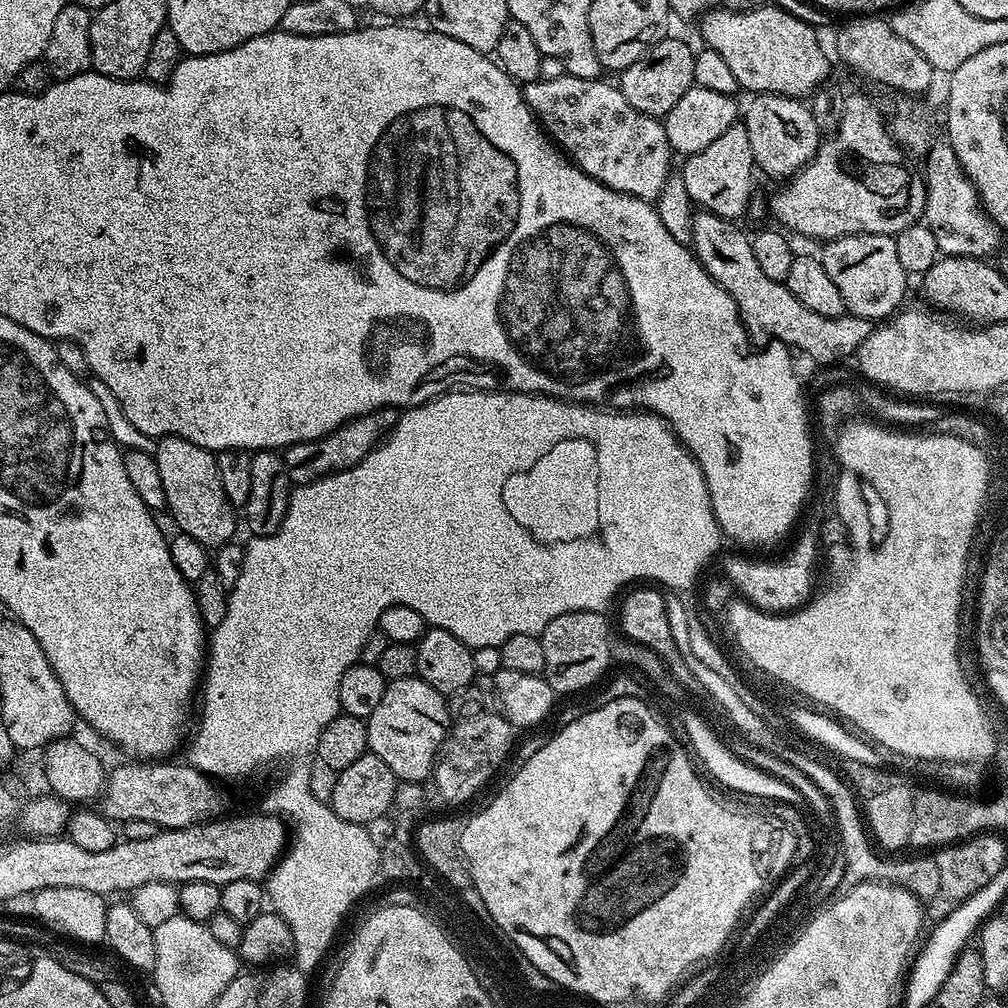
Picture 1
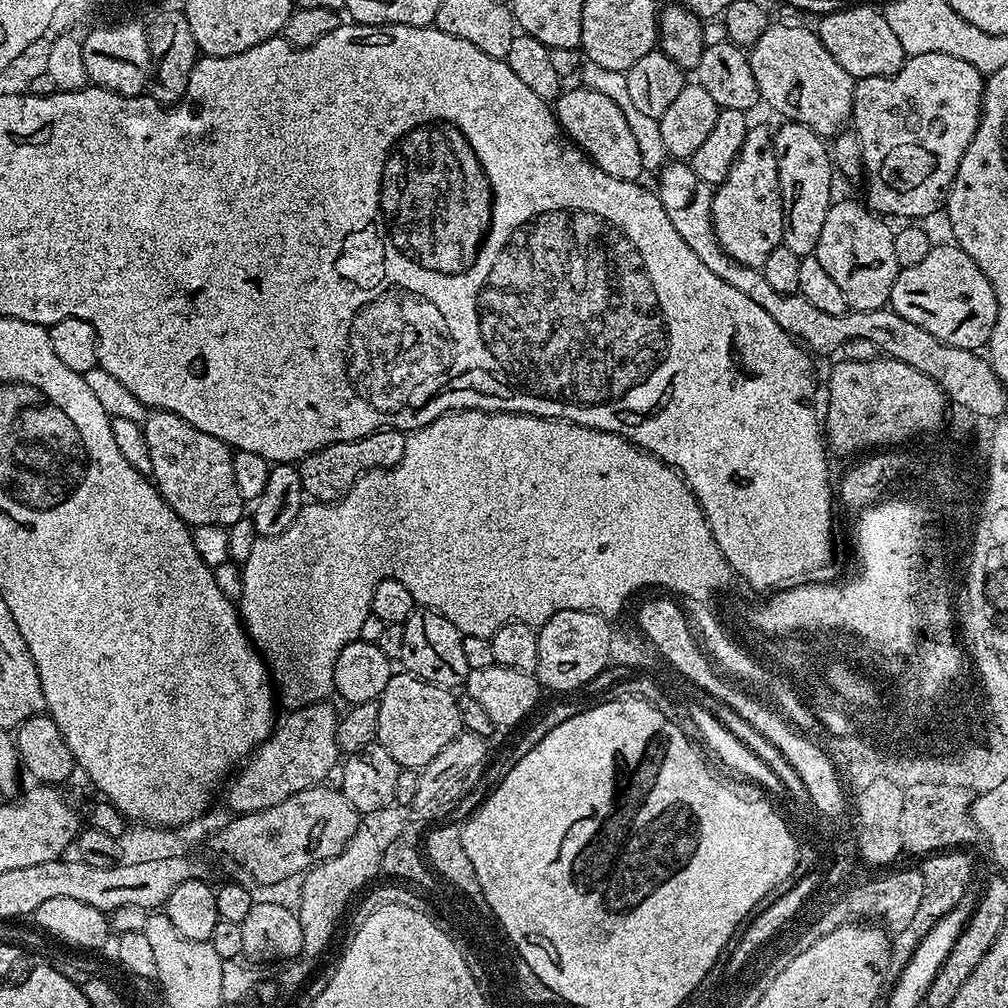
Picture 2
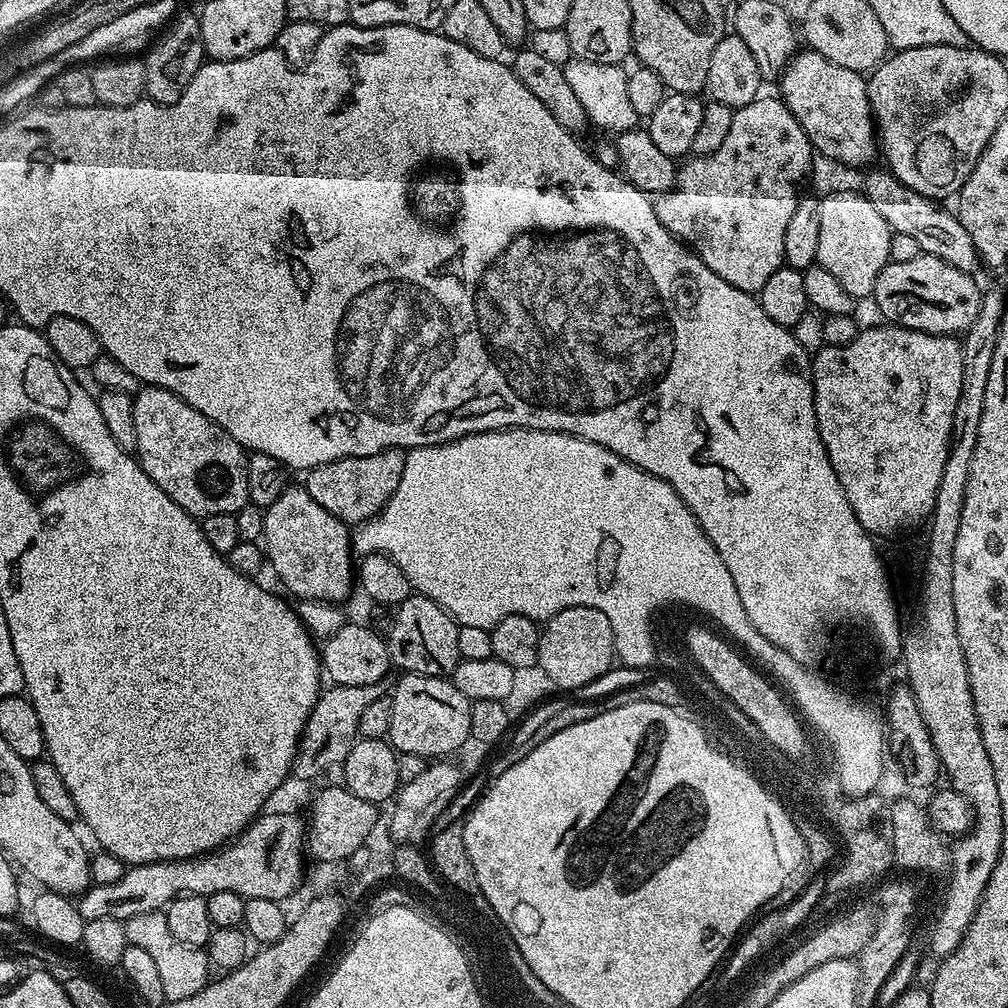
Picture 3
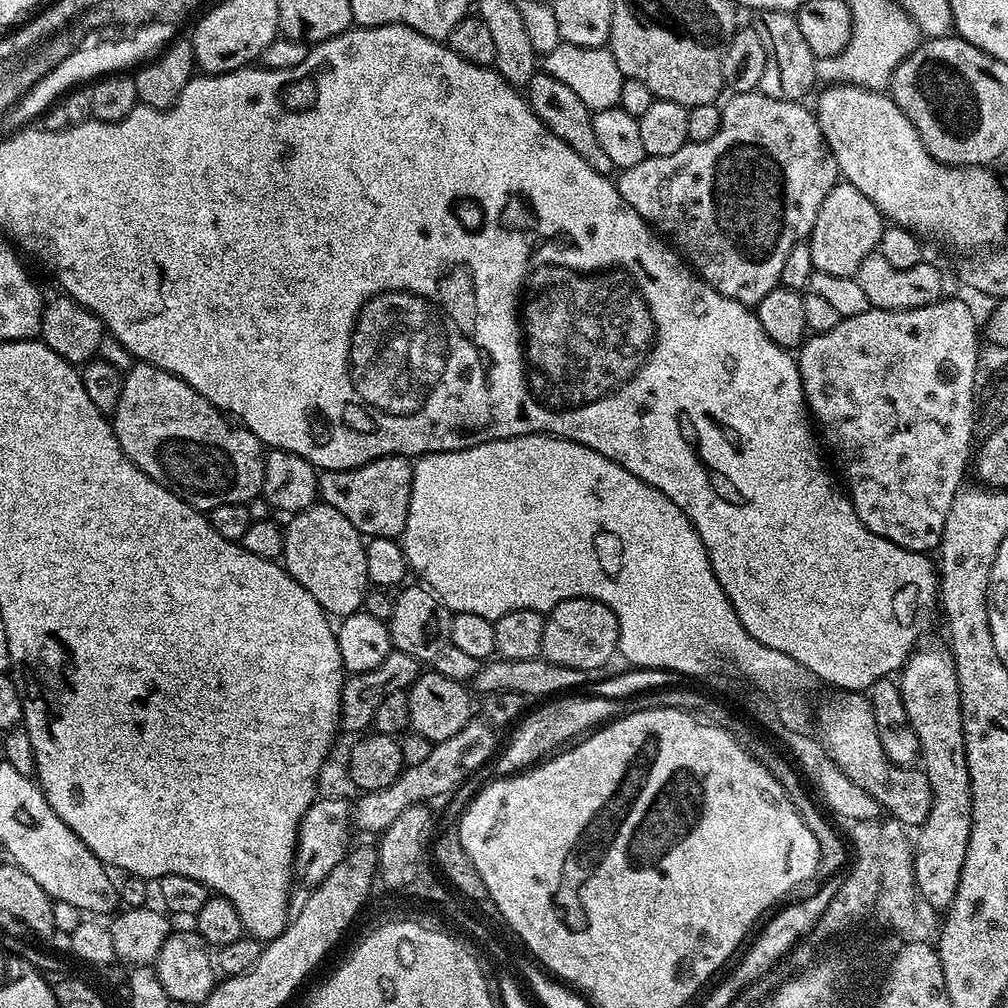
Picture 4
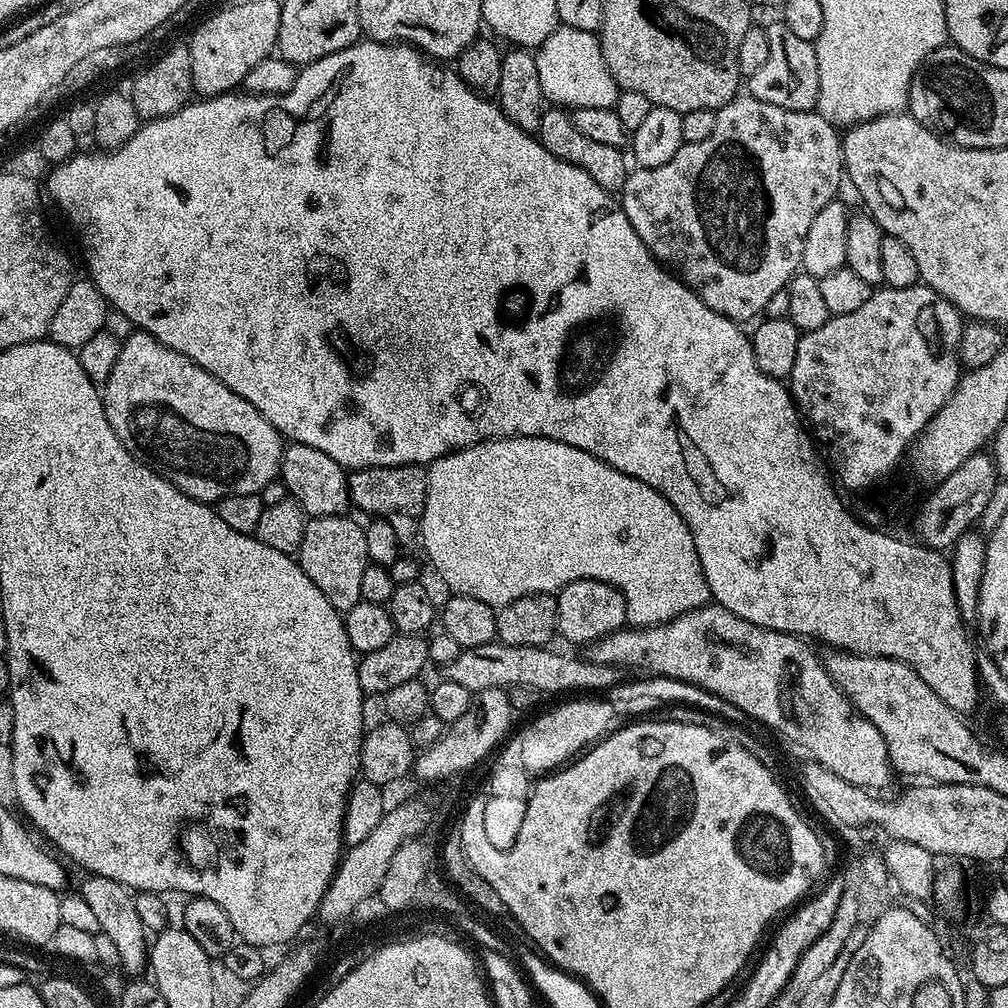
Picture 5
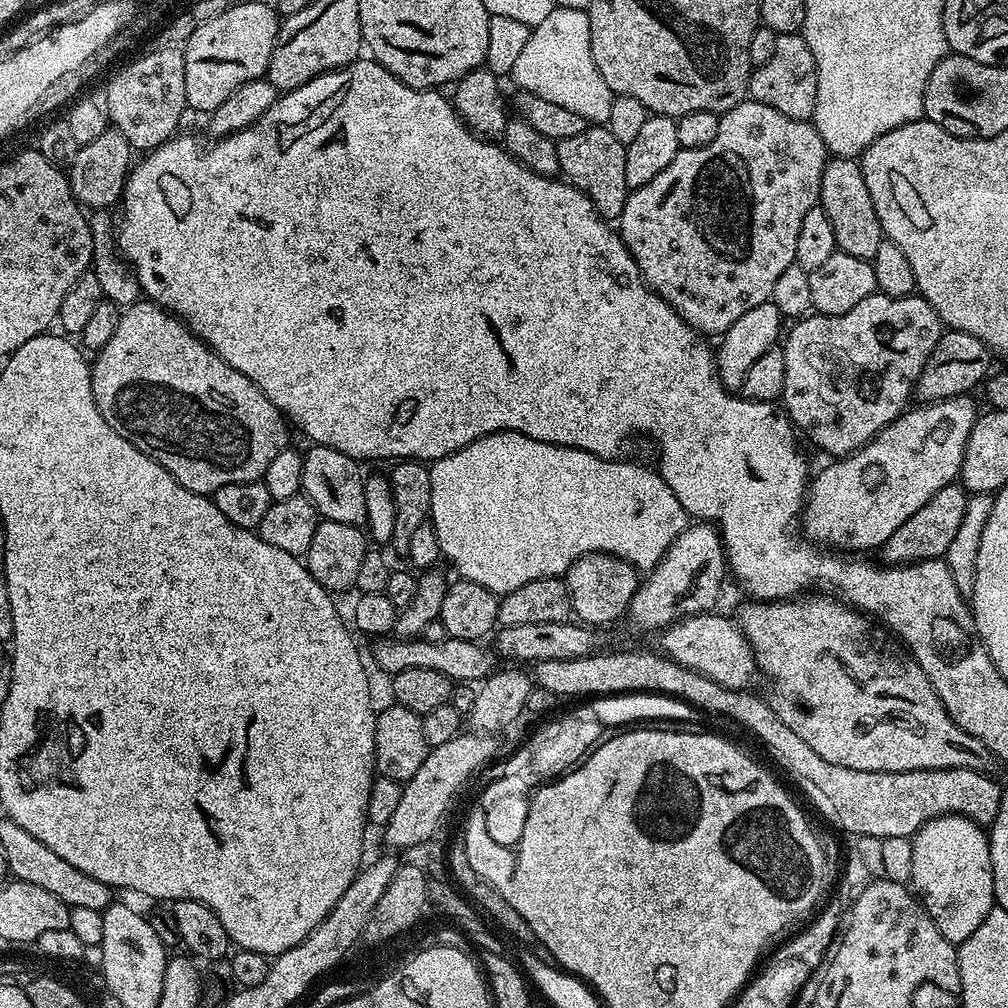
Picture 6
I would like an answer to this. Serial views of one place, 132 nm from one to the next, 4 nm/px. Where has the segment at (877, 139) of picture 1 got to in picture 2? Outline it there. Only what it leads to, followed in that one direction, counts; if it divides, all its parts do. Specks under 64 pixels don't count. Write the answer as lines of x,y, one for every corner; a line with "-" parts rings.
954,54
908,56
893,76
861,76
855,81
850,120
864,153
867,207
888,218
920,218
916,216
928,216
939,204
941,207
945,203
948,189
958,174
962,154
966,154
966,146
970,146
980,125
985,83
985,73
970,66
970,62
962,62
962,58
954,58

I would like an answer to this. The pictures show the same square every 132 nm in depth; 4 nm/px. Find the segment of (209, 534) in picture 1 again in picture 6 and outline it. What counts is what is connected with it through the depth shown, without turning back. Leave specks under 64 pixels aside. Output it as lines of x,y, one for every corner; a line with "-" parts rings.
147,298
141,299
137,303
129,304
121,311
118,326
114,326
114,334
111,335
110,342
106,342
106,346
102,346
99,352
95,353
90,367
92,369
94,402
98,406
102,418
106,418
108,425
119,436
126,438
126,442
138,446
138,450
142,450
142,454
146,454
154,462
162,465
177,482
182,486
186,486
186,490
201,494
214,494
222,486
230,486
234,482
260,480
266,474
270,462
274,462
274,458
278,458
278,454
282,449
289,447
289,421
283,412
277,410
274,402
270,402
270,398
266,398
266,394
262,394
260,387
254,382
250,382
250,378
246,378
246,374
238,374
238,370
234,370
234,366
230,366
214,349
209,348
204,341
199,340
184,325
183,320
173,316
171,312
164,311
159,304
153,304

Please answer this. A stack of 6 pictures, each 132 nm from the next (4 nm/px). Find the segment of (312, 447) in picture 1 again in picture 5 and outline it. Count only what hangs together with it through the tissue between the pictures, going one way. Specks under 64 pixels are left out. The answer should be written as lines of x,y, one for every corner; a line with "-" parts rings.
399,464
381,468
358,468
348,472
348,498
353,509
369,512
369,517
385,520
398,534
401,545
408,546
420,535
420,523
426,506
428,474
419,464

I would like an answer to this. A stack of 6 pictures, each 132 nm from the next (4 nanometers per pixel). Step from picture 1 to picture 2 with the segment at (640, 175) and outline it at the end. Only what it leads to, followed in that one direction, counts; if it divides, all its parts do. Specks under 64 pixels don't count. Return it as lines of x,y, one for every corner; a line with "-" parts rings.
577,86
577,88
565,87
554,101
554,111
556,121
560,123
561,132
593,164
596,164
602,171
614,178
634,181
641,179
640,175
645,169
642,166
642,154
638,154
638,141
634,138
634,133
630,131
630,122
626,122
626,114
622,114
622,110
618,110
618,106
614,102
610,102
610,98
606,98
606,94
598,94
598,90
590,90
583,86

